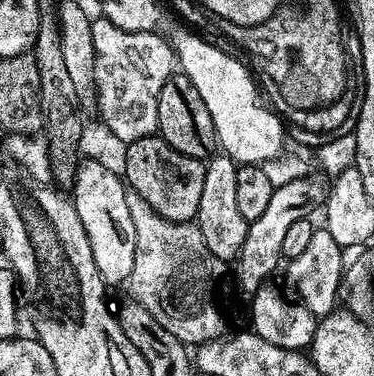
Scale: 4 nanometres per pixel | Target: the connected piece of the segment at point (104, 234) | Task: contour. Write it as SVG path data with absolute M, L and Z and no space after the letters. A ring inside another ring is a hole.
M84 160L75 176L73 200L77 215L81 215L81 227L89 235L89 247L93 247L93 263L101 271L103 284L114 287L130 282L133 271L134 251L137 246L137 235L133 231L133 220L129 213L128 186L124 178L101 163Z

